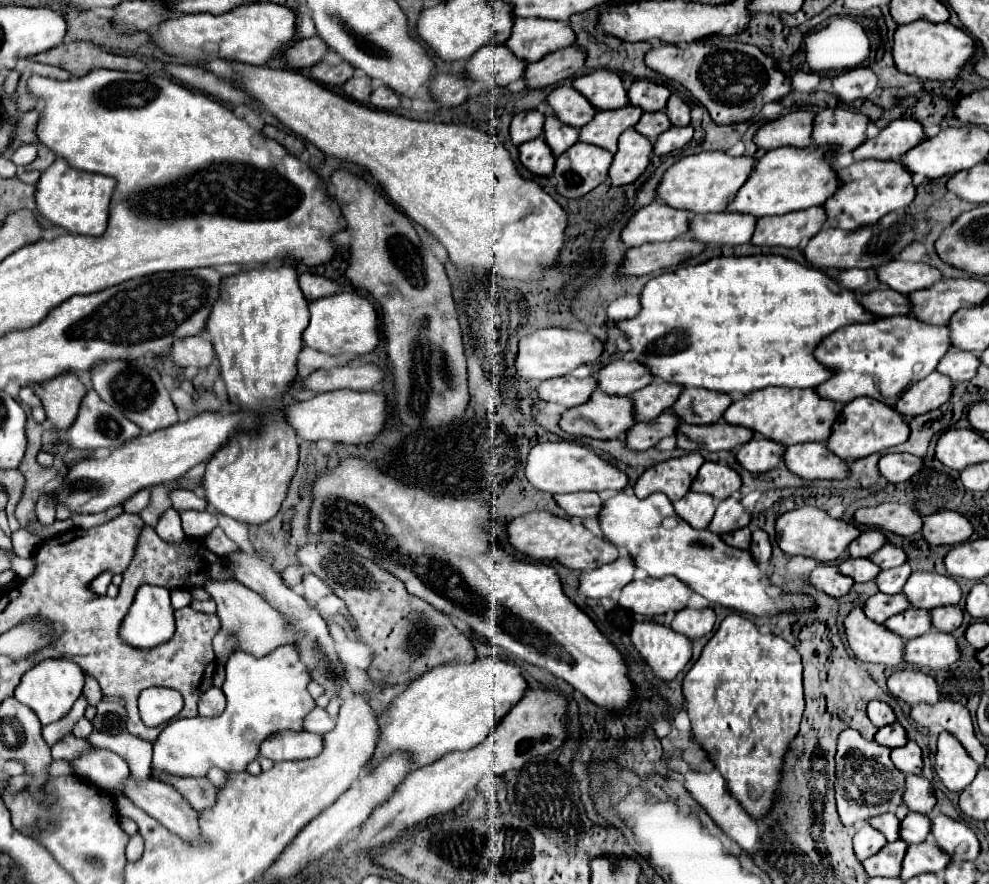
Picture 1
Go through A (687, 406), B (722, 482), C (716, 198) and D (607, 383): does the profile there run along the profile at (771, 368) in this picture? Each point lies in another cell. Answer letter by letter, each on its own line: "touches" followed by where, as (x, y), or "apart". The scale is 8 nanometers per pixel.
A: touches (710, 390)
B: apart
C: apart
D: touches (647, 367)

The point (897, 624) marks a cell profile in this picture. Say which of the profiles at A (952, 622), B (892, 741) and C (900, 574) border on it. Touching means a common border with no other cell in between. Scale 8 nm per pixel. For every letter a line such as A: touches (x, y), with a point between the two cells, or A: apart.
A: touches (930, 619)
B: apart
C: apart

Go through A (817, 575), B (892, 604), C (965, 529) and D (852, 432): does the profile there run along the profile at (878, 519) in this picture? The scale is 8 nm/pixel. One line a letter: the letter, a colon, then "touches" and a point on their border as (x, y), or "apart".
A: apart
B: apart
C: touches (922, 523)
D: apart

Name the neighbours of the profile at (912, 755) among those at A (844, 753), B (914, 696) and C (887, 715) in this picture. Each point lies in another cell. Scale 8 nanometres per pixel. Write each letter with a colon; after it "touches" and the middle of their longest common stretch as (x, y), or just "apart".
A: touches (894, 765)
B: apart
C: apart

